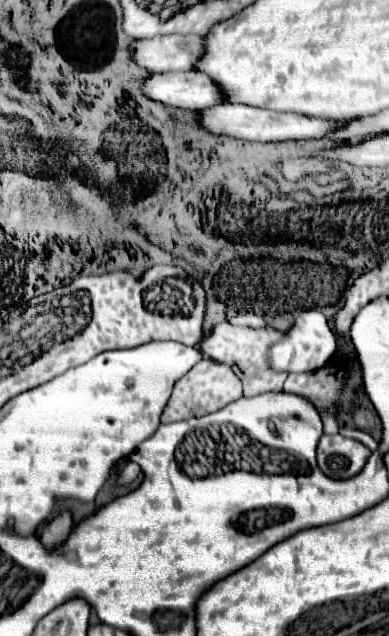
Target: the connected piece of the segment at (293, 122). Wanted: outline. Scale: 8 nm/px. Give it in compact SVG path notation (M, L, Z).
M224 102L222 106L212 106L210 110L200 110L198 112L198 124L208 134L230 136L230 138L250 140L250 142L280 142L280 140L324 138L334 128L344 126L344 122L306 118L306 116L298 116L298 114L282 114L282 112L252 108L252 106L244 106L244 104L228 104L228 102Z

